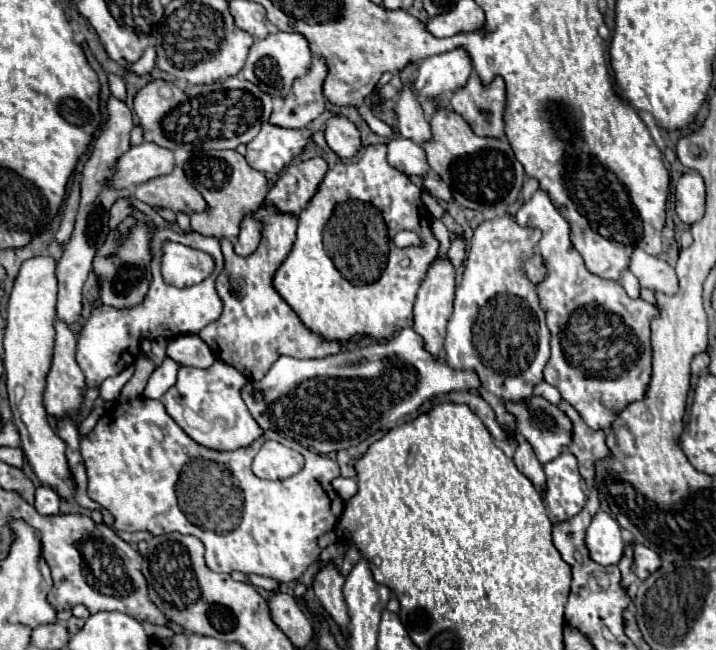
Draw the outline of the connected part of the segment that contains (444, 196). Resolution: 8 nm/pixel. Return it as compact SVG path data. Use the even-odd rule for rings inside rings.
M428 172L426 176L422 176L422 186L438 200L450 200L450 188L444 184L442 178L438 178L436 174Z

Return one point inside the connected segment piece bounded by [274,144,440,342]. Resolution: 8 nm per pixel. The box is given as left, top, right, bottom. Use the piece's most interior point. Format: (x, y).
(326, 302)

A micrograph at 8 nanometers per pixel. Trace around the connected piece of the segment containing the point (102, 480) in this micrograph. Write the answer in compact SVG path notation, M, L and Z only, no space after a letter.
M140 396L134 402L114 404L110 410L106 410L104 418L98 420L96 428L80 442L80 454L88 472L88 496L114 516L114 532L148 530L152 534L192 534L206 546L206 566L212 572L228 574L238 570L288 584L298 580L302 572L320 558L322 548L318 538L334 530L344 510L344 502L340 502L340 496L336 490L332 490L330 484L336 476L340 476L340 468L334 460L314 454L302 448L298 442L286 440L284 436L276 434L274 438L290 448L296 448L304 456L306 464L304 470L292 478L280 482L264 482L250 470L252 458L266 442L264 436L246 448L238 448L234 452L216 452L196 444L168 416L160 400L148 400Z

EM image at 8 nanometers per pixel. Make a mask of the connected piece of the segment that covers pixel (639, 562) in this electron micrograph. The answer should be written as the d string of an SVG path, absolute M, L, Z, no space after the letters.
M632 542L634 544L634 564L636 564L636 576L640 580L646 580L648 574L652 574L654 570L660 568L660 558L654 550L638 544L638 542Z

